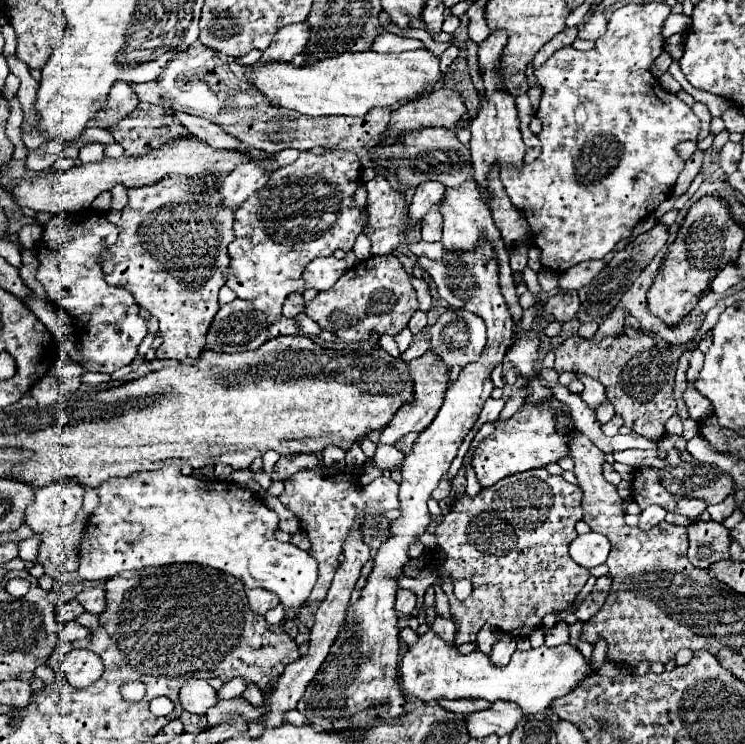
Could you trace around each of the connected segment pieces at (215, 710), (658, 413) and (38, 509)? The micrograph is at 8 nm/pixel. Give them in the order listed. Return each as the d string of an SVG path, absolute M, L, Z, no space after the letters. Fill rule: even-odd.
M231 698L231 700L221 700L213 708L209 708L209 712L205 712L205 718L207 718L209 726L217 726L217 724L221 724L225 720L233 720L237 716L253 722L261 716L261 712L263 712L261 708L255 710L251 704L247 704L241 698Z
M625 334L607 336L599 344L581 336L571 336L555 350L553 370L579 372L599 380L605 386L607 400L625 420L625 426L635 434L657 442L665 434L665 422L675 414L673 378L681 354L681 348L671 346L655 334L645 334L641 338L629 338Z
M57 482L35 490L35 502L25 510L25 522L35 534L71 524L83 506L85 488L77 482Z

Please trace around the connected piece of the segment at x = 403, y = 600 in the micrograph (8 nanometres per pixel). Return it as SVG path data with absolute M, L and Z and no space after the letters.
M399 590L397 592L397 602L395 602L395 610L401 614L411 614L415 608L415 594L409 590Z

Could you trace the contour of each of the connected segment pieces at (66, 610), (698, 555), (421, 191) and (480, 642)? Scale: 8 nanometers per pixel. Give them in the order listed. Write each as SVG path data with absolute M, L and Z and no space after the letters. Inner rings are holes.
M71 600L71 602L67 602L67 604L63 604L61 608L59 608L59 622L61 624L67 624L67 622L73 622L79 614L83 614L85 610L83 610L83 606L77 602L77 600Z
M713 520L689 524L689 552L687 558L697 568L711 568L715 562L729 558L729 530Z
M425 182L415 188L413 200L409 204L409 224L421 222L421 218L427 214L427 210L441 200L445 194L445 186L439 182Z
M485 626L485 628L479 630L479 636L477 636L477 648L483 650L485 654L489 654L491 648L493 648L493 644L495 644L501 636L503 636L503 632L501 632L499 628L489 628L489 626Z

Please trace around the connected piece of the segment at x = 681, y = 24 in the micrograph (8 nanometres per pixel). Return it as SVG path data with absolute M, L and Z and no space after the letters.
M669 14L665 24L663 24L663 36L665 40L671 38L677 32L685 32L691 26L691 18L685 14Z

